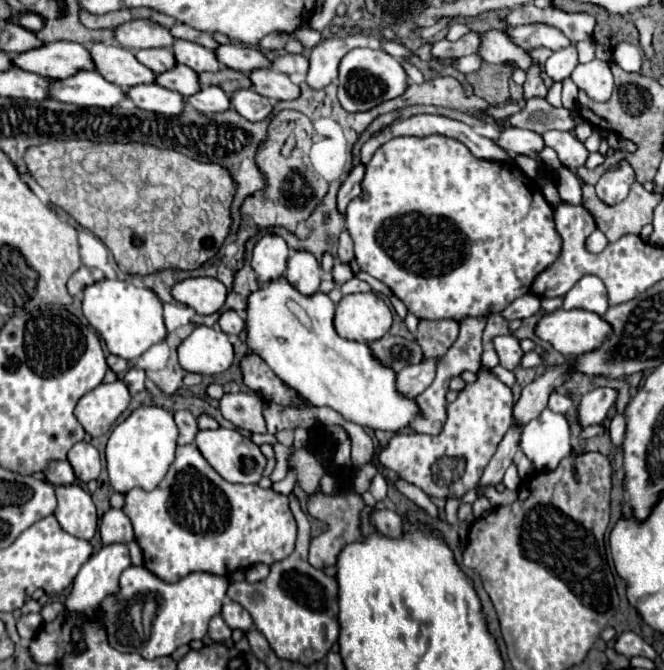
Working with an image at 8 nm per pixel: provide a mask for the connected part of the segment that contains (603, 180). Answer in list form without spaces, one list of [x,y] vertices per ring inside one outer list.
[[[622,161],[620,171],[606,171],[600,177],[600,181],[596,183],[596,193],[604,203],[616,205],[624,201],[624,197],[628,195],[632,181],[634,181],[634,171],[626,161]]]

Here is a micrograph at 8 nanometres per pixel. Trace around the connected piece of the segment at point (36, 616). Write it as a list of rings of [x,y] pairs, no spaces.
[[[30,613],[30,615],[22,615],[18,621],[18,633],[22,639],[30,641],[38,629],[42,627],[42,615],[40,613]]]

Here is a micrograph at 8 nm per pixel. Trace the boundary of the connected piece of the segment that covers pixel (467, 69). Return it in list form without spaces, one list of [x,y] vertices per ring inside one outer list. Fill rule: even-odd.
[[[466,55],[466,57],[460,57],[460,59],[456,59],[456,63],[454,63],[454,67],[458,69],[458,71],[462,71],[462,73],[474,73],[474,71],[478,71],[480,69],[480,65],[482,65],[482,59],[480,59],[480,55]]]

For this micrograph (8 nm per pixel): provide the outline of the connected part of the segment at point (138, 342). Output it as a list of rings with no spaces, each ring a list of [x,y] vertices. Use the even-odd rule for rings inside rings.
[[[104,279],[84,289],[82,311],[88,323],[100,333],[106,349],[126,361],[138,359],[152,345],[166,339],[166,325],[162,319],[162,301],[146,287],[134,287],[128,281]]]

